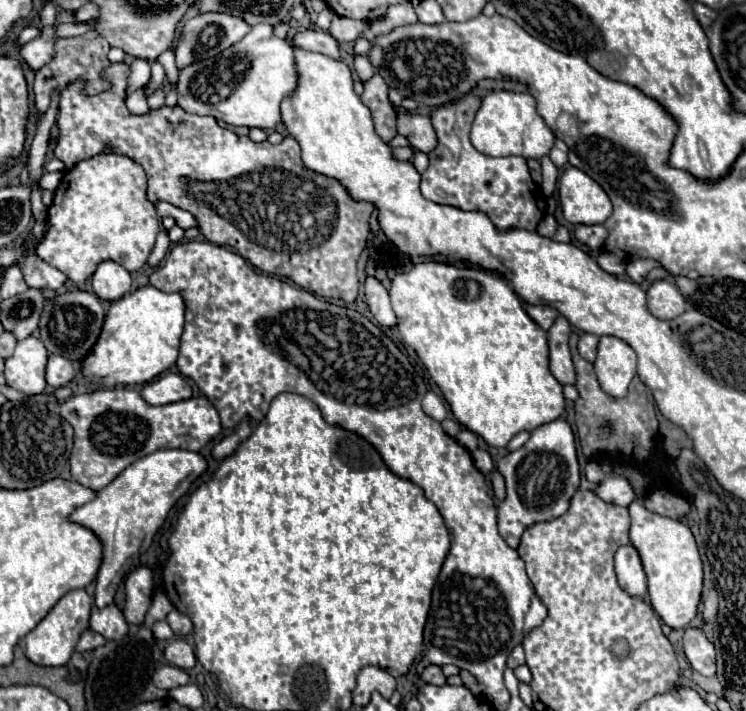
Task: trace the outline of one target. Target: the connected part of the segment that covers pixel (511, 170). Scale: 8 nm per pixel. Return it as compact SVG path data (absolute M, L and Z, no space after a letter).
M466 95L464 99L434 111L432 125L438 133L438 145L428 153L430 167L422 173L422 195L438 205L450 205L462 211L482 211L490 217L498 231L536 231L546 209L544 193L532 181L524 157L494 159L474 149L474 145L470 143L470 125L478 107L480 99Z

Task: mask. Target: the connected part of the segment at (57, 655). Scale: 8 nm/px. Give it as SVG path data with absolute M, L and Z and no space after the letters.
M74 589L68 591L56 605L54 609L32 629L26 637L26 657L36 663L36 665L48 665L48 667L62 667L70 661L70 655L74 653L76 641L80 639L80 633L88 629L88 619L90 619L90 609L92 609L92 599L84 589Z

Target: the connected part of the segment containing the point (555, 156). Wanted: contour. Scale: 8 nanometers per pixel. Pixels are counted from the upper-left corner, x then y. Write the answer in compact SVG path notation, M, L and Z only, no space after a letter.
M556 139L554 147L552 147L552 151L550 151L550 159L552 159L552 163L554 163L556 167L562 167L562 165L568 163L568 147L564 145L564 141Z

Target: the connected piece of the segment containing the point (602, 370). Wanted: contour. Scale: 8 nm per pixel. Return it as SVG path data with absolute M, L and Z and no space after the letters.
M600 337L598 357L594 363L600 387L612 397L624 397L636 375L636 353L618 337Z

